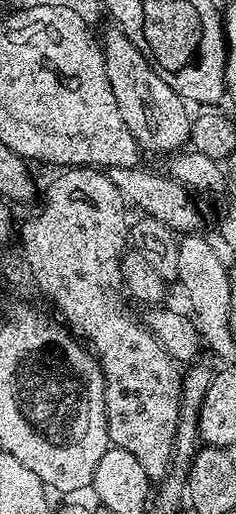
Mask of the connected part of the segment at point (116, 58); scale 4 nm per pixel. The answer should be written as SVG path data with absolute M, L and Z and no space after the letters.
M112 27L103 36L105 66L111 91L115 91L115 103L119 103L119 115L123 115L125 129L137 140L138 146L149 153L172 154L180 150L189 140L189 122L186 102L155 72L149 60L131 43L125 32Z

